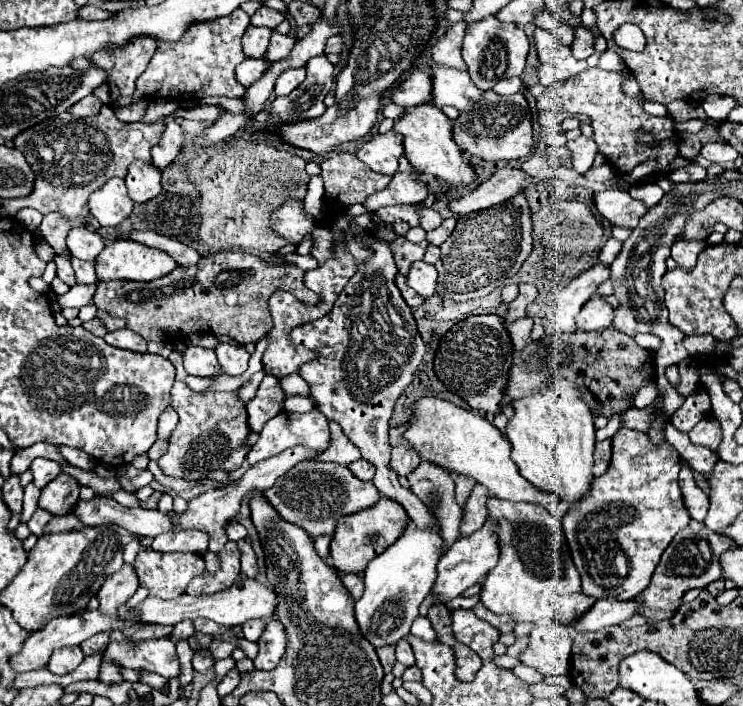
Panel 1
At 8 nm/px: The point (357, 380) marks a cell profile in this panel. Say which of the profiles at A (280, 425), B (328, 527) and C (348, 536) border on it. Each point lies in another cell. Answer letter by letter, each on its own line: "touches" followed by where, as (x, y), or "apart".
A: touches (322, 413)
B: touches (376, 487)
C: touches (397, 503)

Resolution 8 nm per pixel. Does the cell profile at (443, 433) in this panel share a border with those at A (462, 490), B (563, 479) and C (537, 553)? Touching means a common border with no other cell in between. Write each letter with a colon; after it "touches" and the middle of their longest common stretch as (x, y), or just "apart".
A: touches (467, 475)
B: touches (521, 473)
C: touches (520, 501)

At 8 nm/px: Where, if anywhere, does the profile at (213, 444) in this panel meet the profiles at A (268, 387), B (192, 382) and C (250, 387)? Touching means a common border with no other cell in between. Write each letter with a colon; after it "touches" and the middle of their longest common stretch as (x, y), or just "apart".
A: touches (246, 419)
B: touches (190, 388)
C: touches (239, 399)

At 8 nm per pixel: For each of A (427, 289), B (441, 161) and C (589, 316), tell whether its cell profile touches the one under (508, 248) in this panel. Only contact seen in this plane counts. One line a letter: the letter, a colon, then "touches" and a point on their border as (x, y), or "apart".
A: touches (436, 279)
B: apart
C: apart

